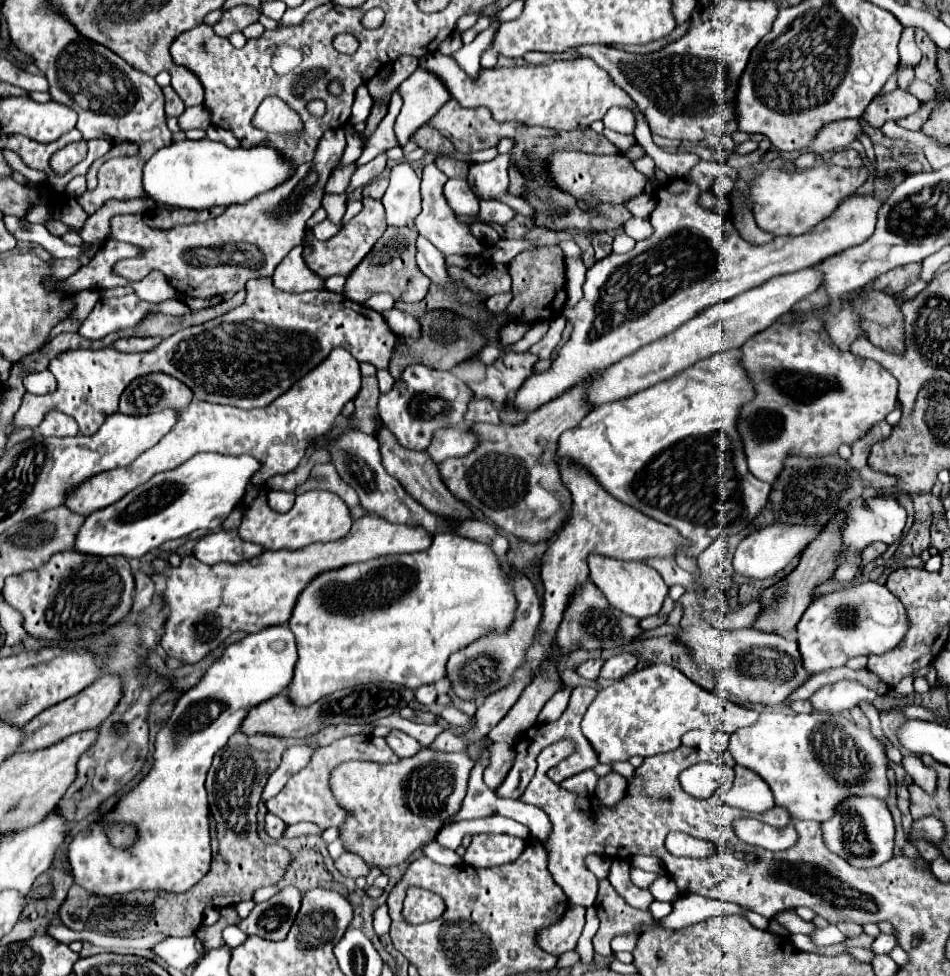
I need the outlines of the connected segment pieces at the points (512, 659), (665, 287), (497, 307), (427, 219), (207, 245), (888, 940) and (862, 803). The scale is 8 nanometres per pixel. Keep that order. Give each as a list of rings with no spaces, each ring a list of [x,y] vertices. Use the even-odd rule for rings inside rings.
[[[518,575],[514,579],[514,593],[518,599],[518,611],[516,611],[516,621],[512,623],[512,627],[508,629],[506,635],[488,635],[478,639],[476,643],[468,645],[466,649],[454,653],[448,661],[448,681],[454,687],[454,693],[458,697],[464,699],[478,699],[478,697],[486,697],[492,691],[498,691],[500,687],[508,685],[512,679],[512,673],[516,671],[516,667],[524,661],[524,653],[526,649],[532,645],[532,635],[538,629],[540,623],[540,599],[534,593],[532,583],[528,581],[528,577]]]
[[[674,179],[666,187],[656,189],[654,199],[658,207],[650,215],[654,235],[636,243],[632,251],[624,255],[610,253],[588,269],[584,297],[578,305],[566,305],[562,311],[574,323],[570,341],[560,349],[550,371],[526,379],[512,399],[516,407],[528,413],[536,411],[586,377],[676,331],[704,307],[728,301],[776,275],[814,267],[848,247],[864,243],[872,235],[882,207],[882,201],[874,195],[854,195],[814,231],[798,237],[776,237],[766,245],[754,247],[720,213],[698,207],[698,193],[700,189],[686,179]]]
[[[502,293],[502,295],[490,297],[488,303],[486,303],[486,307],[488,307],[490,311],[494,311],[494,313],[502,313],[502,311],[508,307],[510,301],[512,301],[512,293]]]
[[[426,165],[424,167],[424,175],[422,175],[422,185],[420,185],[420,193],[422,193],[422,211],[416,217],[416,229],[420,235],[424,235],[426,239],[430,239],[430,243],[442,253],[442,255],[482,255],[486,251],[486,245],[480,243],[476,237],[472,237],[470,227],[466,223],[460,223],[454,215],[454,211],[448,207],[446,197],[442,193],[446,183],[446,175],[434,165]]]
[[[344,129],[326,131],[320,139],[314,159],[302,163],[296,175],[284,185],[266,191],[242,205],[230,205],[220,217],[206,223],[176,225],[172,229],[152,229],[140,215],[114,215],[110,219],[110,237],[116,241],[132,243],[144,251],[142,257],[124,259],[116,265],[118,275],[128,281],[140,281],[150,271],[160,271],[168,283],[186,297],[214,297],[224,293],[238,293],[244,289],[248,279],[272,277],[278,263],[304,241],[306,221],[320,207],[324,185],[338,165],[346,147]],[[216,251],[232,251],[232,263],[216,265]]]
[[[880,933],[880,935],[874,939],[874,943],[872,943],[870,949],[872,949],[876,955],[884,955],[884,953],[890,953],[894,947],[896,947],[896,937],[894,937],[894,935],[884,935],[884,933]]]
[[[852,797],[838,807],[834,819],[822,823],[822,831],[828,849],[854,867],[880,867],[892,859],[894,821],[884,801],[872,797]]]

